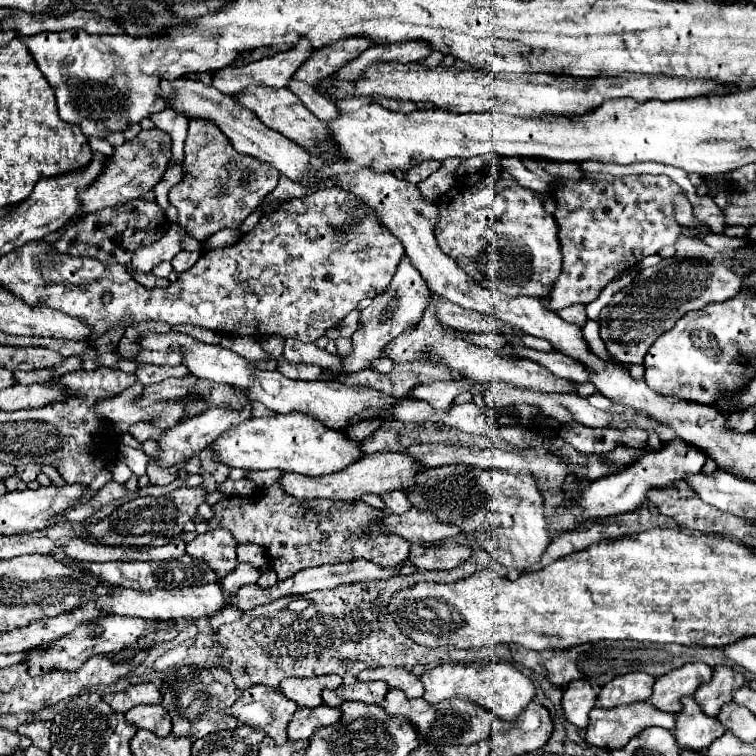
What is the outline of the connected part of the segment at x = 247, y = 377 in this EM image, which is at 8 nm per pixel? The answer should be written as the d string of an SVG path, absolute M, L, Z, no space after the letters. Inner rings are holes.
M143 333L141 339L143 349L171 349L171 347L181 347L185 349L185 367L201 377L201 379L211 379L215 383L227 383L239 391L243 391L251 401L259 401L265 407L269 407L275 413L291 413L291 411L303 411L303 413L313 413L313 417L321 417L327 425L333 425L333 429L341 429L341 425L351 425L349 421L357 417L379 417L383 415L383 409L391 407L395 397L385 397L377 391L371 389L361 389L361 387L349 387L341 385L337 381L293 381L281 375L277 369L275 371L261 371L257 369L251 361L245 357L221 347L221 345L205 345L199 343L183 333Z

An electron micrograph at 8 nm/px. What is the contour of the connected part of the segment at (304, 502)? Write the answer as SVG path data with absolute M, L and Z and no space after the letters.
M279 483L259 489L251 497L229 497L227 501L215 503L215 519L209 521L209 527L213 525L225 525L237 539L237 543L255 543L267 551L269 565L275 569L279 581L293 577L297 571L307 567L317 567L325 563L345 563L355 557L365 557L379 565L399 565L409 557L411 541L405 541L403 537L397 537L393 533L385 531L383 513L363 501L345 503L345 501L333 501L333 499L297 499L283 491Z

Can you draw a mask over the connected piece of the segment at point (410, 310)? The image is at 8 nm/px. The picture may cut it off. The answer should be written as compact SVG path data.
M403 255L391 285L377 295L371 305L361 313L359 319L359 329L353 333L351 341L353 341L353 355L343 359L343 373L353 373L353 371L361 371L369 367L369 361L381 357L381 349L397 335L401 335L403 331L411 329L413 325L417 325L417 321L423 317L427 305L429 305L429 287L425 283L425 279L421 277L421 273L409 263L409 257Z

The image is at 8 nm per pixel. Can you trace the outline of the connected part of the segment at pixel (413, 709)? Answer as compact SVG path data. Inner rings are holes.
M389 689L387 697L383 701L383 709L389 715L407 719L415 729L419 729L419 733L433 747L437 747L437 745L473 745L473 743L479 743L481 739L489 739L491 723L493 723L493 719L497 719L489 709L475 705L467 699L447 699L441 703L429 705L429 703L425 703L425 699L405 697L405 693L401 693L399 689Z

